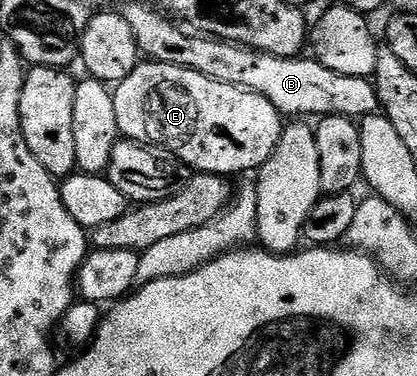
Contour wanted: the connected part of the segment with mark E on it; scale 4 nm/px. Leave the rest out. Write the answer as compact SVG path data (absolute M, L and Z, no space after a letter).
M150 60L140 61L139 65L133 68L133 72L129 76L125 76L125 80L117 83L113 93L115 95L115 107L117 108L117 124L119 125L120 135L124 139L150 144L155 148L162 148L166 153L182 160L186 166L190 166L192 171L201 174L232 176L231 174L243 174L246 170L251 170L251 172L258 171L259 167L264 166L269 160L269 156L273 156L273 152L279 143L279 137L283 135L284 119L281 117L279 110L273 108L273 104L265 96L254 94L252 90L244 90L241 86L221 84L201 72L190 70L189 68L181 68L173 64L153 62Z

